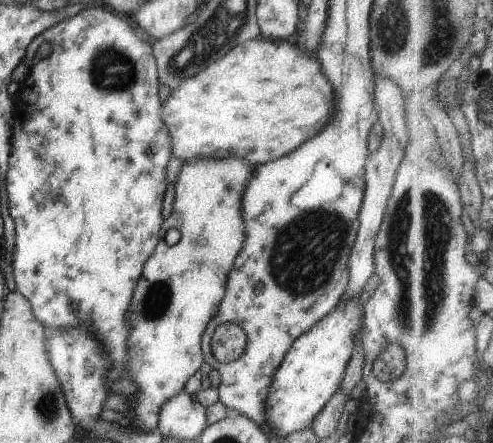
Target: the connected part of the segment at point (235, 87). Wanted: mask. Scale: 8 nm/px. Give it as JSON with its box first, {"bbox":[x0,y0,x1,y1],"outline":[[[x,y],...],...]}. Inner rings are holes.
{"bbox":[160,36,333,164],"outline":[[[261,36],[248,40],[247,42],[238,44],[225,53],[225,56],[217,58],[215,62],[208,64],[199,70],[195,76],[183,80],[179,86],[175,86],[169,91],[169,96],[160,103],[161,120],[167,126],[167,134],[171,138],[171,154],[181,160],[185,164],[187,160],[197,160],[199,156],[211,156],[211,158],[223,158],[223,156],[235,156],[239,160],[243,160],[245,164],[261,164],[268,160],[275,160],[291,150],[295,150],[299,144],[303,144],[305,140],[311,140],[315,134],[319,134],[323,130],[323,126],[327,124],[331,110],[333,110],[333,90],[331,84],[325,80],[323,72],[321,72],[321,64],[317,60],[316,54],[303,54],[291,39],[286,40],[269,40]]]}

